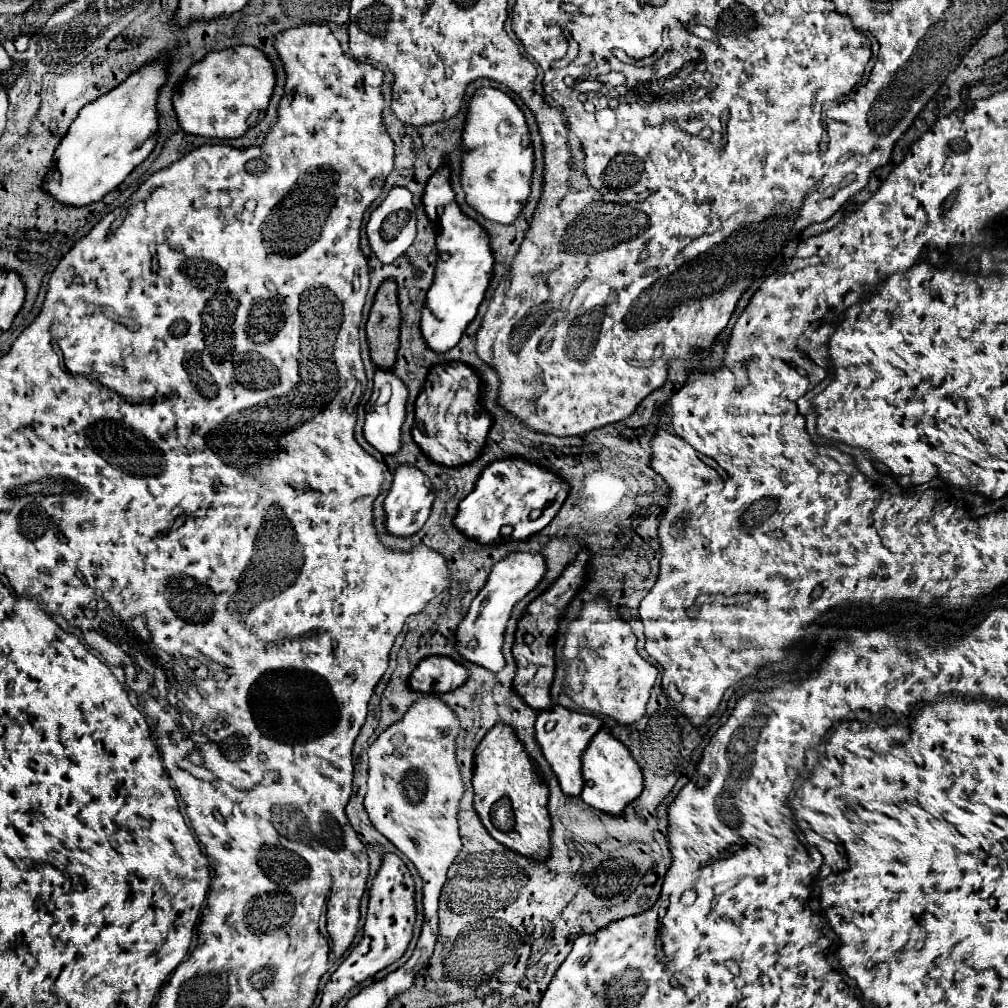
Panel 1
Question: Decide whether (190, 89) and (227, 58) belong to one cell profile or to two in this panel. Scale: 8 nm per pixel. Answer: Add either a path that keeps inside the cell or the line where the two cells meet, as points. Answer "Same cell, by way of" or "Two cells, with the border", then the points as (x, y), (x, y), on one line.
Same cell, by way of (192, 90), (209, 77)

